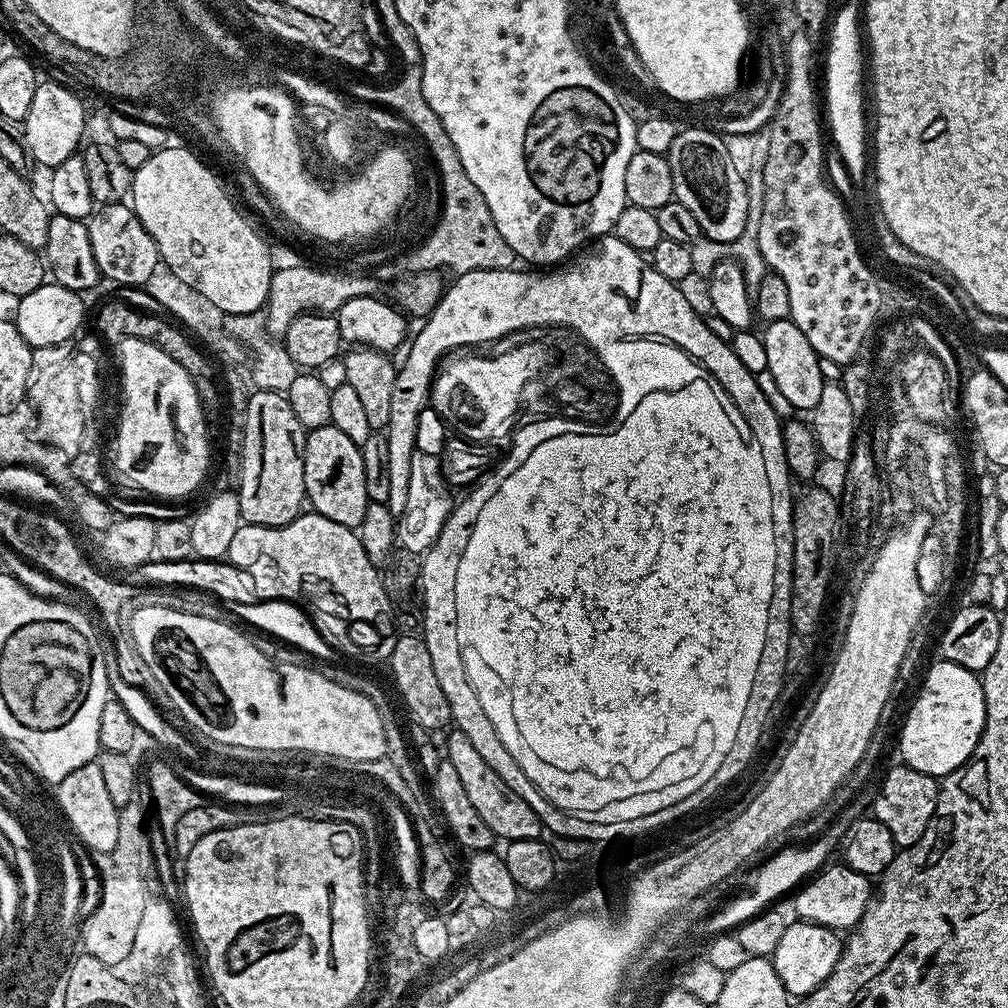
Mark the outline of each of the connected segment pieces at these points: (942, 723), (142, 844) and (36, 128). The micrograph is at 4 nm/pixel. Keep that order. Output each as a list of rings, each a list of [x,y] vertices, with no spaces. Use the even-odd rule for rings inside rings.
[[[943,658],[924,676],[924,685],[904,720],[904,729],[900,732],[900,752],[903,763],[908,767],[925,772],[937,778],[948,776],[956,768],[961,768],[972,756],[976,743],[984,729],[986,718],[986,702],[984,701],[984,685],[981,677],[975,672],[966,670],[954,662]]]
[[[135,798],[119,809],[118,842],[114,842],[114,850],[99,853],[95,857],[96,868],[100,871],[100,901],[88,917],[83,917],[79,929],[83,951],[109,966],[118,966],[131,954],[138,922],[150,897],[150,891],[144,885],[144,868],[146,872],[152,863],[146,810],[142,802]]]
[[[48,80],[37,83],[30,114],[22,121],[24,143],[28,155],[36,164],[45,164],[48,170],[57,168],[66,158],[77,155],[84,136],[84,104],[64,84]]]

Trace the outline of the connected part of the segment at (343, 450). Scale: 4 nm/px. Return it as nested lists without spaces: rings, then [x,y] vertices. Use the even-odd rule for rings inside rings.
[[[332,423],[313,428],[304,437],[304,494],[311,511],[322,518],[330,518],[330,522],[338,522],[338,526],[359,529],[362,518],[366,518],[366,510],[370,503],[366,494],[366,473],[362,471],[362,454],[360,445],[350,442],[347,434],[342,434]]]

